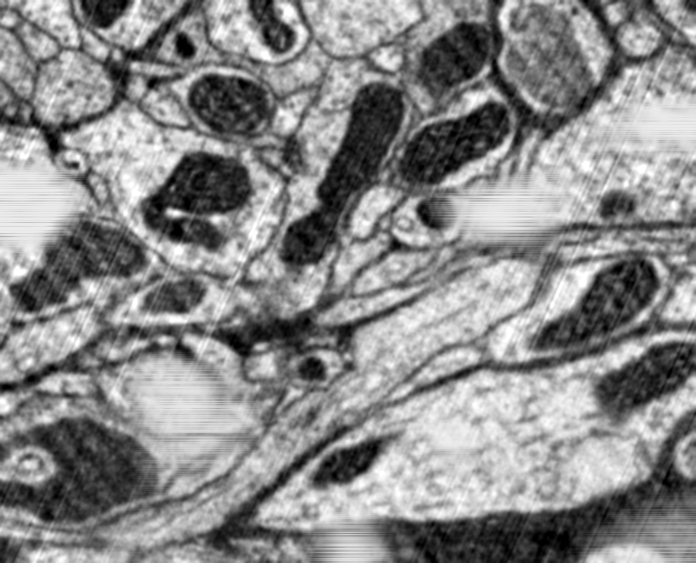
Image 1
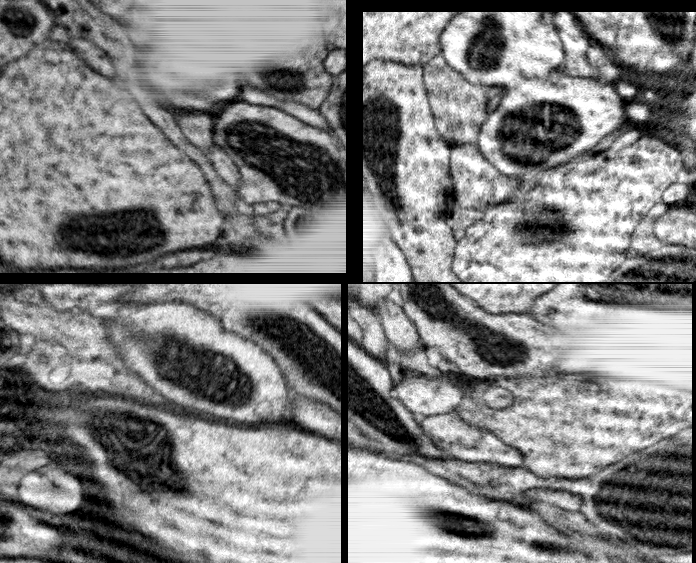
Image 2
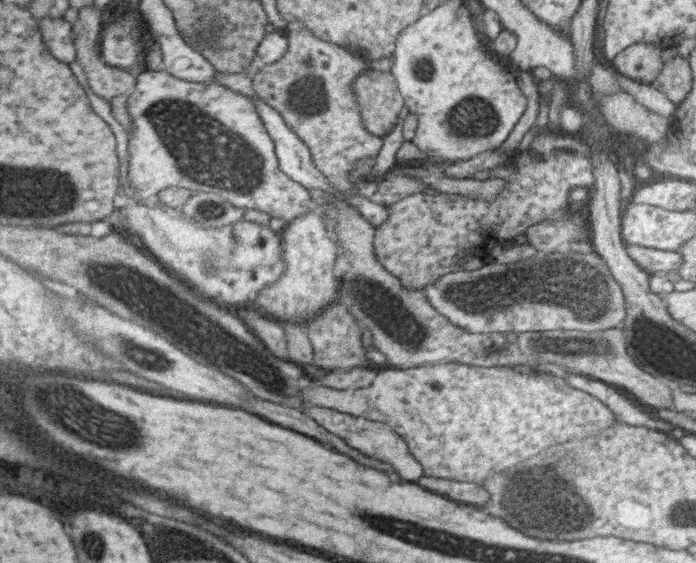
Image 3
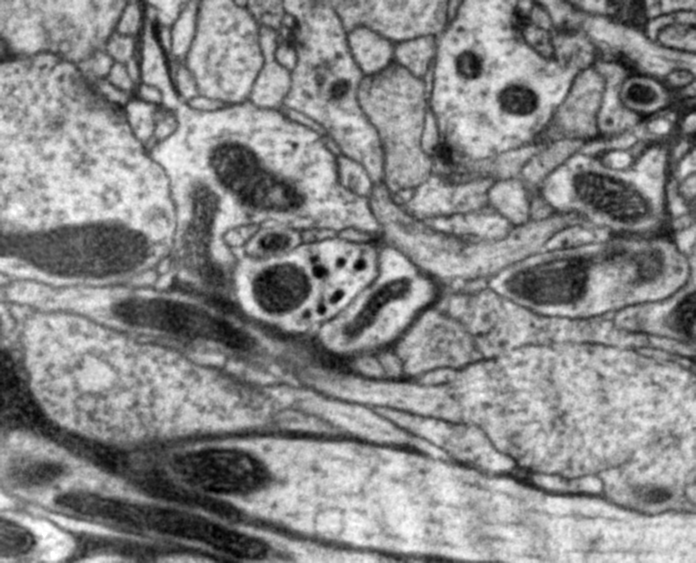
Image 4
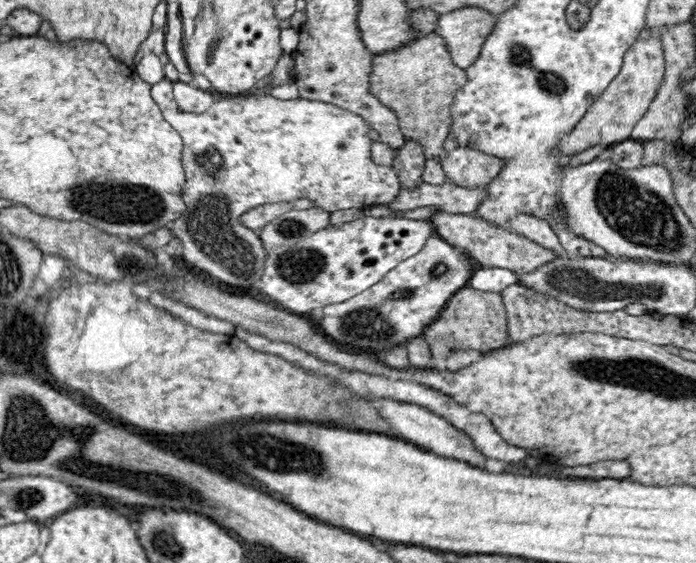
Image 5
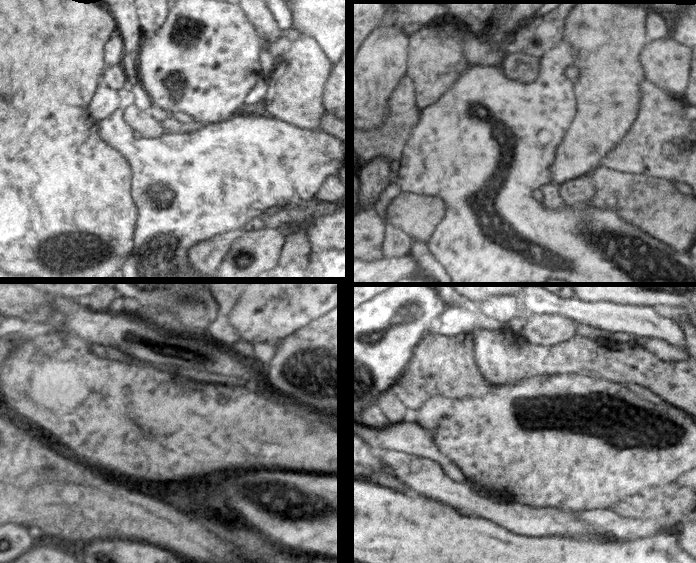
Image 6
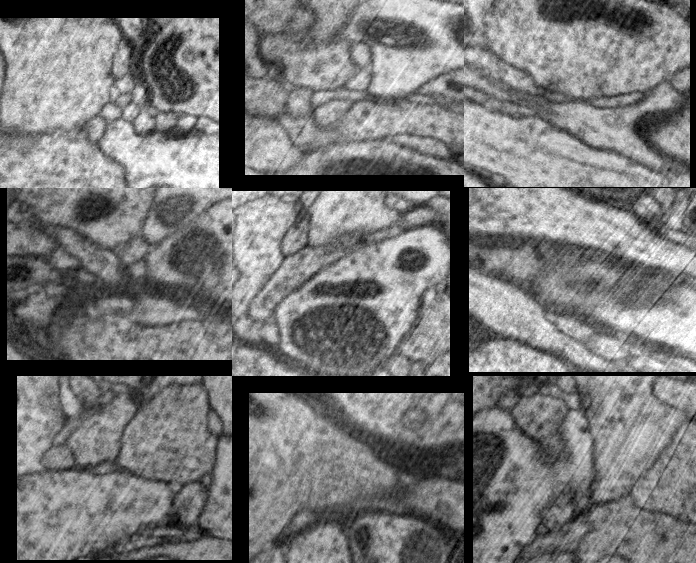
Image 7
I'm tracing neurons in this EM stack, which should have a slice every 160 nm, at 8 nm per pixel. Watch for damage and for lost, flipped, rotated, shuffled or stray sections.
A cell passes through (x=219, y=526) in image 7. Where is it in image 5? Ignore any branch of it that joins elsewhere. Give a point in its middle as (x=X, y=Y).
(x=534, y=83)

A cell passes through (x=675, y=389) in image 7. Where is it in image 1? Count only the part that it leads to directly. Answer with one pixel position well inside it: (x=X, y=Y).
(x=39, y=45)

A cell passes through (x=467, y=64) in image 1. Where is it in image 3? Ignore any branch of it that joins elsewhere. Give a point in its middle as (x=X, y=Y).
(x=225, y=28)

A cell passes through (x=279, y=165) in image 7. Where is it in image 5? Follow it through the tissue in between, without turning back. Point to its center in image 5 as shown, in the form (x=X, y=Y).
(x=473, y=320)

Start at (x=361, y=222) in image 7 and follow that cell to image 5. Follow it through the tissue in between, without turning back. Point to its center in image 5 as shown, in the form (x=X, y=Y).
(x=450, y=199)

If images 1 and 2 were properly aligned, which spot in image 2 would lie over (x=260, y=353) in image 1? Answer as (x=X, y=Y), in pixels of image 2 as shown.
(x=463, y=384)

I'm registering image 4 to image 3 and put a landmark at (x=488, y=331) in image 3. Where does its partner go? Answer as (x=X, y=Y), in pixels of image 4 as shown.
(x=560, y=314)

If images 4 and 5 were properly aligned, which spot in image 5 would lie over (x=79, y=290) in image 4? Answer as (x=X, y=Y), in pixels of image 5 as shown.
(x=93, y=230)

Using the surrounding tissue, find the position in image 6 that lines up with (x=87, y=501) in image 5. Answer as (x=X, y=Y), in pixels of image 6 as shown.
(x=41, y=545)

